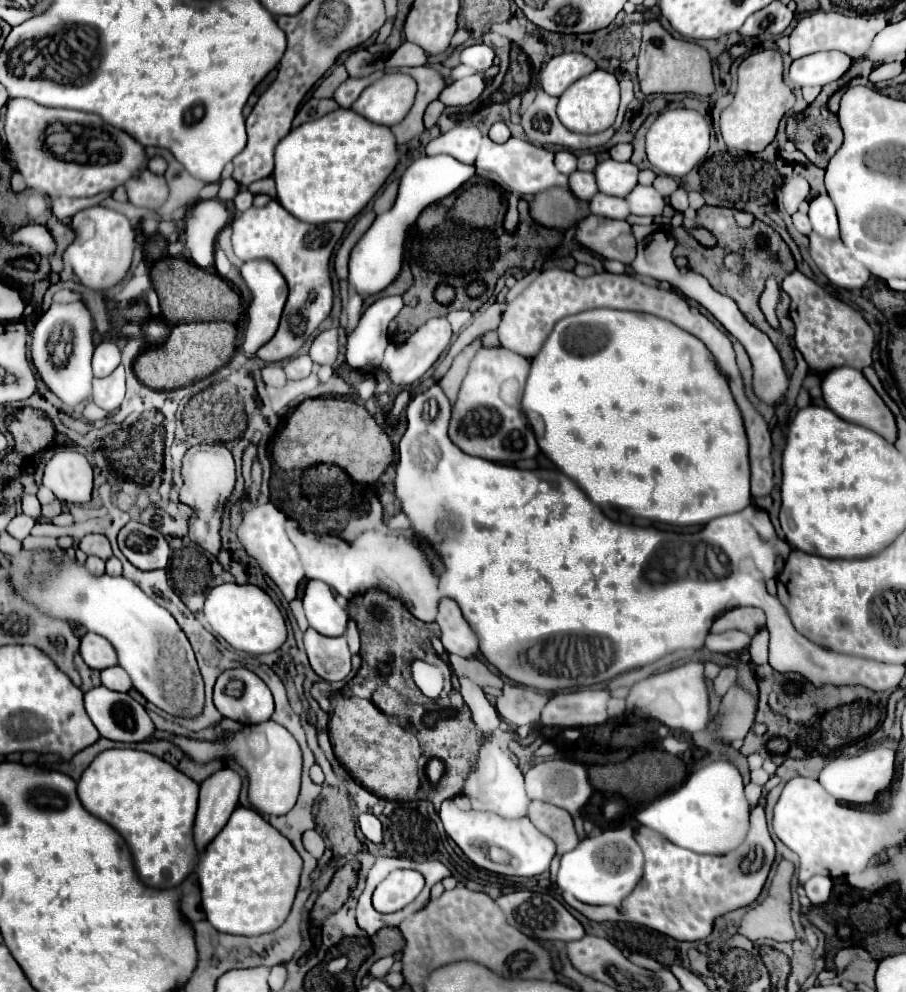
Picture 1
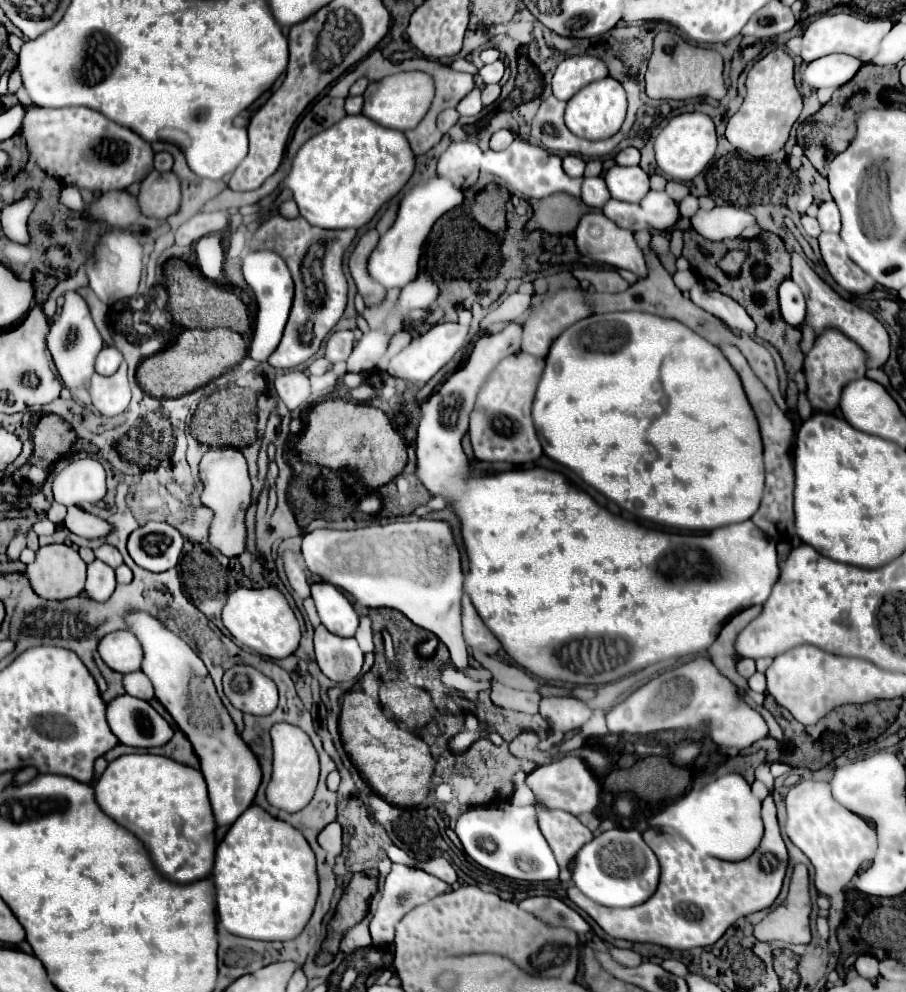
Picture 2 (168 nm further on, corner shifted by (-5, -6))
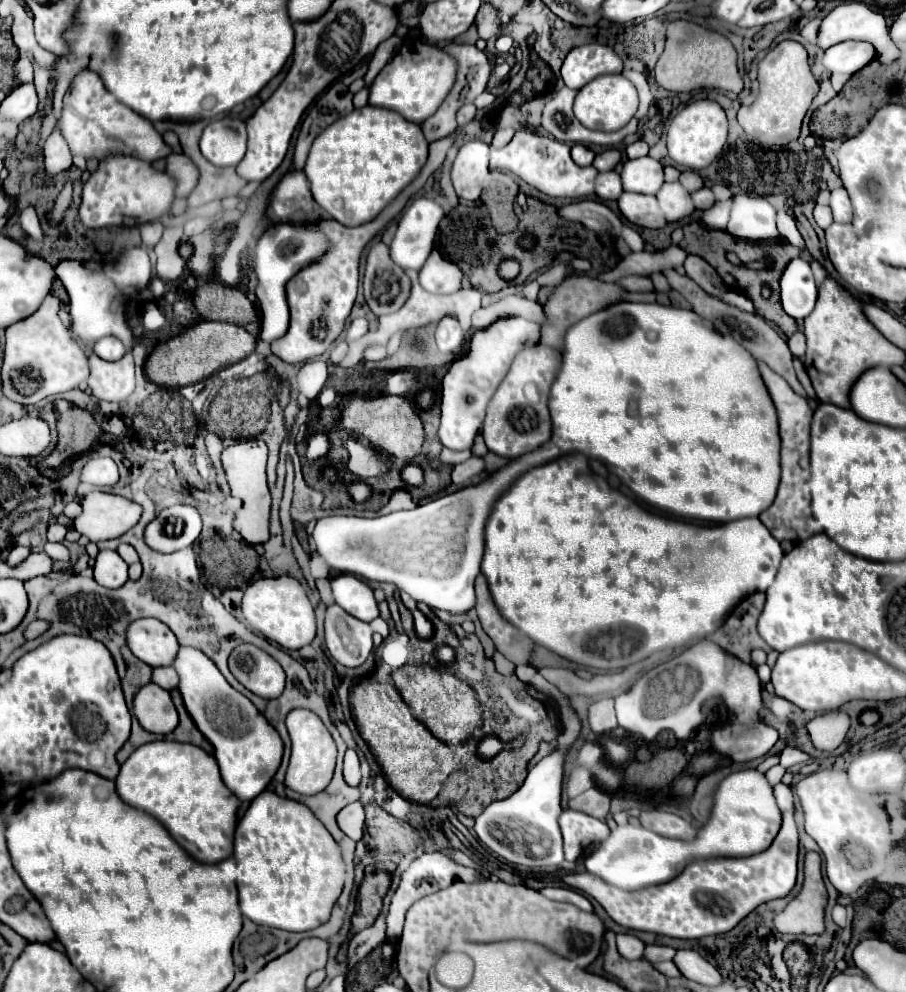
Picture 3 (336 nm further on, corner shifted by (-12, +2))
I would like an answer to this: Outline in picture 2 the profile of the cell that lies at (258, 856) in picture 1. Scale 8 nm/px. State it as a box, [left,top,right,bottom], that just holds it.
[212,806,318,940]

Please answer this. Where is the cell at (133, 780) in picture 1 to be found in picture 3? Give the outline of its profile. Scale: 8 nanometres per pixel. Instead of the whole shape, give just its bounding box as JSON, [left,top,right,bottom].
[115,740,241,864]

